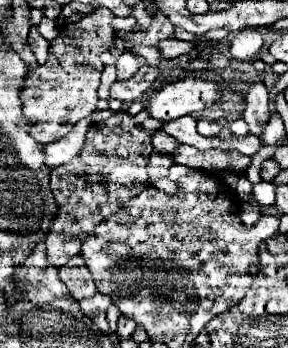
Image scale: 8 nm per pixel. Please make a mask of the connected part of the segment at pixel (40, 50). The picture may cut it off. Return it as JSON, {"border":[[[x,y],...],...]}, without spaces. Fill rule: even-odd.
{"border":[[[31,26],[29,30],[29,36],[27,36],[27,44],[31,48],[31,52],[35,54],[37,62],[45,62],[47,60],[47,52],[49,52],[49,42],[37,32],[37,26]]]}

